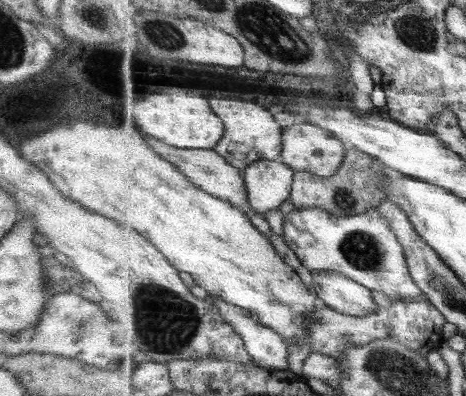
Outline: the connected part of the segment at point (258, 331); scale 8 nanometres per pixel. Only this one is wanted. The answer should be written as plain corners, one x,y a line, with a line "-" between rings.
211,296
210,300
219,306
224,319
243,337
257,366
289,369
288,342
283,335
256,321
244,308
225,302
220,296

